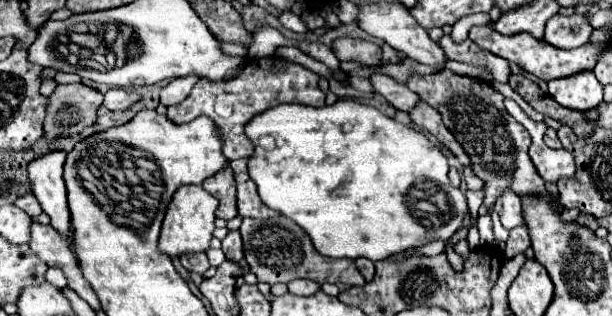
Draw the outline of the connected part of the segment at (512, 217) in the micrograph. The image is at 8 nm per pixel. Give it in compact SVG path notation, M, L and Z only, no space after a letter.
M507 188L507 190L499 196L499 200L495 200L493 210L499 212L501 224L503 224L505 228L515 228L515 226L523 224L521 198L519 198L511 188Z

